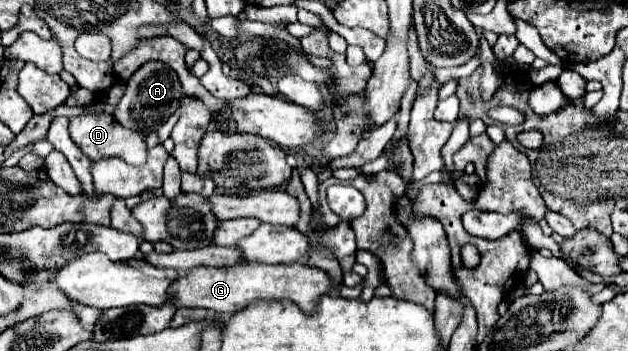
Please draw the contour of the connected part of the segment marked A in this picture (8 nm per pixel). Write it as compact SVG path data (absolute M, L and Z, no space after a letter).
M147 62L139 70L135 70L135 74L127 80L125 94L117 104L113 116L117 122L121 122L121 126L139 130L139 134L147 136L151 132L157 132L159 126L177 110L179 98L181 98L179 76L165 62Z

